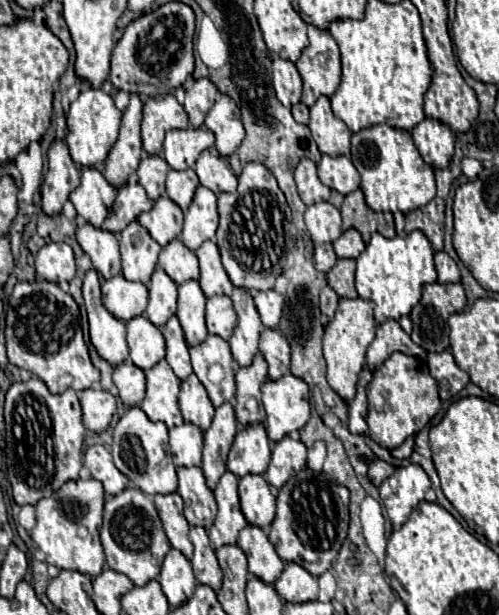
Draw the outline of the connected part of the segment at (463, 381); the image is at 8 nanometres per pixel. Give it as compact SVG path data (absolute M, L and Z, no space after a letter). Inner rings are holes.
M450 351L428 353L428 369L430 369L430 375L436 377L440 385L442 401L454 397L458 391L462 391L470 383L468 375L454 363L454 357Z

